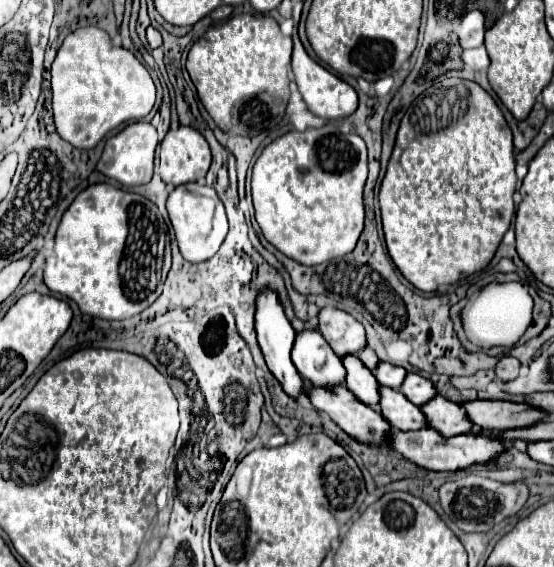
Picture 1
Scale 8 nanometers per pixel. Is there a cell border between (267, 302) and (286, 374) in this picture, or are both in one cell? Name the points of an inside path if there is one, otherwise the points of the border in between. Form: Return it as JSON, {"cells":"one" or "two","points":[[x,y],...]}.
{"cells":"one","points":[[287,373]]}

